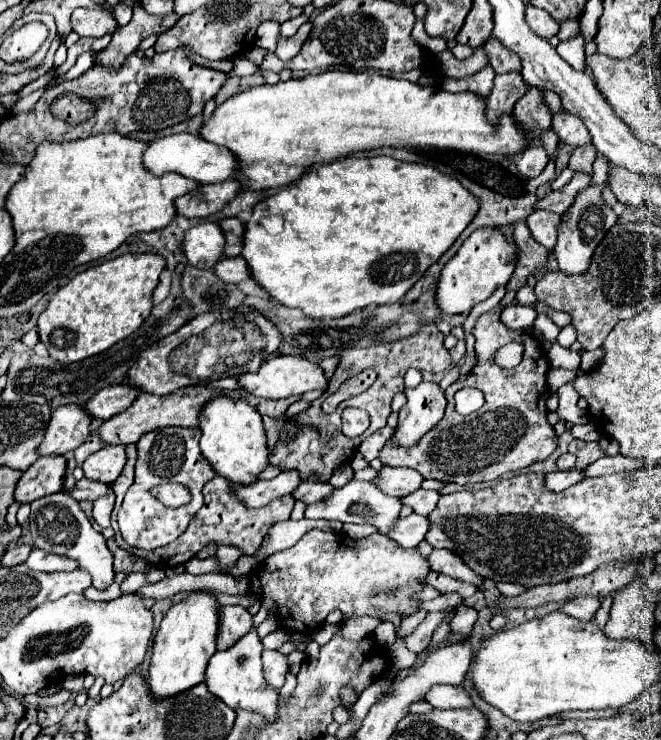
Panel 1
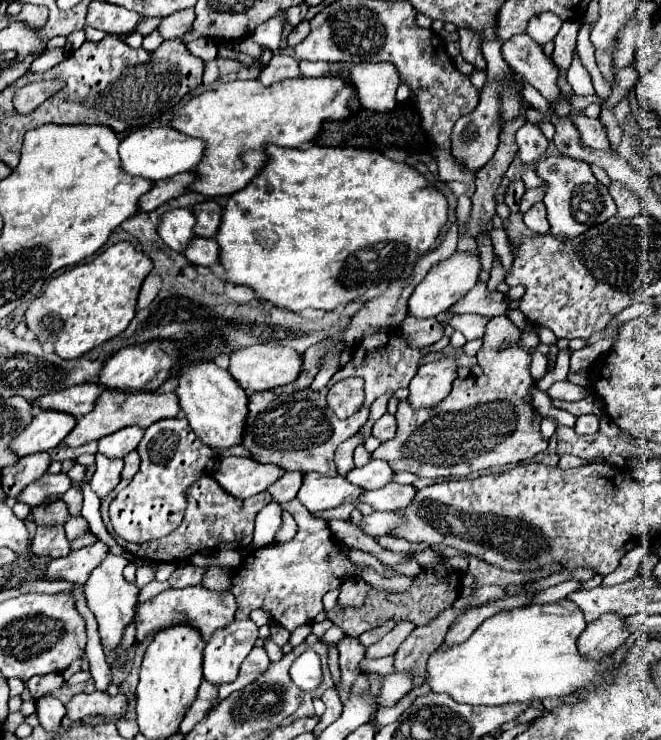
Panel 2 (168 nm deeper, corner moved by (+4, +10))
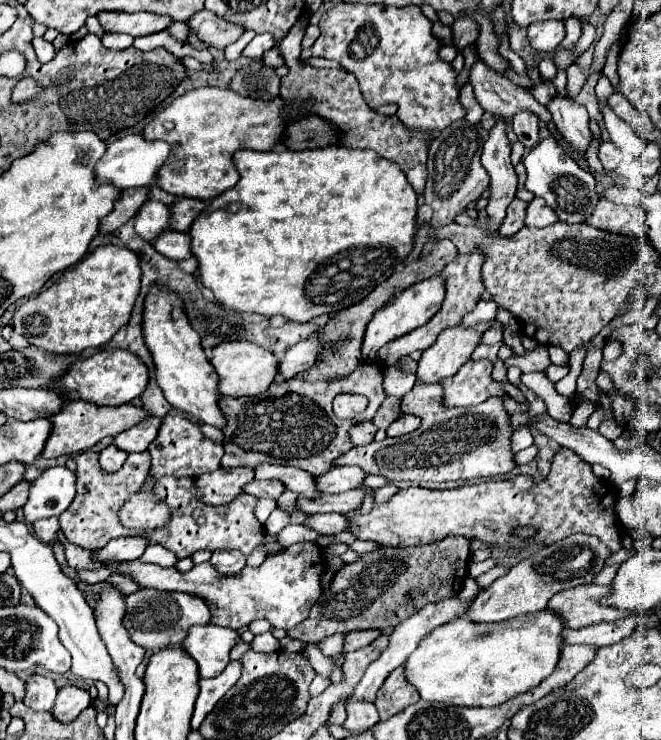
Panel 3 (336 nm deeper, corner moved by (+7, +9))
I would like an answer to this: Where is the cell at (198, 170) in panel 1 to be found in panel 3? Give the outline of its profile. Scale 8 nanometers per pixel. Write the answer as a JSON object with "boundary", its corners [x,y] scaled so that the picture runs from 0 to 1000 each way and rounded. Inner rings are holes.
{"boundary":[[[192,182],[183,188],[174,188],[162,196],[159,209],[147,218],[144,223],[144,247],[156,250],[156,247],[171,247],[180,258],[186,255],[198,255],[198,253],[219,253],[225,250],[234,236],[238,228],[244,226],[244,220],[250,220],[250,215],[256,212],[256,193],[250,191],[219,191],[213,182]]]}

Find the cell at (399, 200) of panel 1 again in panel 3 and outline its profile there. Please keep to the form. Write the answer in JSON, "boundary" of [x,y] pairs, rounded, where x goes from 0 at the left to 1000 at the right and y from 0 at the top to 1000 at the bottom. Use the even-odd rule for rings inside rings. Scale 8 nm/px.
{"boundary":[[[499,196],[489,201],[467,201],[467,204],[440,204],[440,201],[413,201],[413,204],[374,204],[365,201],[356,207],[352,215],[359,231],[362,231],[362,247],[340,258],[337,264],[325,266],[304,291],[292,299],[292,307],[286,309],[289,318],[289,342],[298,350],[301,361],[301,380],[307,388],[319,391],[325,399],[325,409],[334,415],[356,420],[356,423],[392,423],[404,431],[425,426],[434,434],[461,436],[474,428],[516,420],[549,401],[555,401],[564,388],[570,388],[570,380],[579,380],[592,374],[598,361],[622,342],[625,323],[631,315],[628,304],[628,258],[610,231],[592,220],[589,215],[576,215],[567,204],[560,201],[533,201],[519,196]]]}

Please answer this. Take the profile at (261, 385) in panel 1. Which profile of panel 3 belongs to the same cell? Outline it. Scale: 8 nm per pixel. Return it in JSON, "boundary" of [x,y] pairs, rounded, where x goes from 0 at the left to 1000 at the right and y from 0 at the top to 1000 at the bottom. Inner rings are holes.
{"boundary":[[[377,461],[334,464],[319,474],[316,488],[331,507],[331,534],[343,534],[343,536],[392,534],[413,518],[419,507],[419,482],[410,480],[404,472]]]}

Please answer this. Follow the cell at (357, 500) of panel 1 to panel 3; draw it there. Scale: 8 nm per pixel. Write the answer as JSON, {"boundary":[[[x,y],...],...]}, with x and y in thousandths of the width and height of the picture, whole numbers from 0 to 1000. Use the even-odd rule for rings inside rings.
{"boundary":[[[395,626],[395,631],[386,631],[383,636],[386,636],[386,647],[419,647],[449,669],[461,669],[461,672],[480,669],[474,642],[467,642],[464,636],[455,636],[452,631]]]}

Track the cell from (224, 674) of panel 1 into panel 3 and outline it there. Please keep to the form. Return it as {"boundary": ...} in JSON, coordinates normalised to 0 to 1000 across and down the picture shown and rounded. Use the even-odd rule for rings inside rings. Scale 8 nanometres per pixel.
{"boundary":[[[292,845],[274,874],[301,899],[304,915],[331,912],[346,896],[346,880],[362,866],[362,855],[328,845]]]}

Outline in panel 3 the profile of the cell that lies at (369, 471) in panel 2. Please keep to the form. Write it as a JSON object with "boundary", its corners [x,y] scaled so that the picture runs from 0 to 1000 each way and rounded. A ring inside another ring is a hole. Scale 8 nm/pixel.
{"boundary":[[[501,631],[492,642],[480,645],[480,661],[486,666],[519,666],[537,661],[552,645],[546,631]]]}

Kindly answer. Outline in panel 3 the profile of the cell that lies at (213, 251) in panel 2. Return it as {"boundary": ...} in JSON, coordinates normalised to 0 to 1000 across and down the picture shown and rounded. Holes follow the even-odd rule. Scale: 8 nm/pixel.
{"boundary":[[[247,312],[238,323],[228,326],[231,336],[244,345],[250,345],[253,350],[271,353],[271,350],[283,350],[289,347],[289,336],[286,336],[286,318],[283,315],[271,315],[271,312]]]}

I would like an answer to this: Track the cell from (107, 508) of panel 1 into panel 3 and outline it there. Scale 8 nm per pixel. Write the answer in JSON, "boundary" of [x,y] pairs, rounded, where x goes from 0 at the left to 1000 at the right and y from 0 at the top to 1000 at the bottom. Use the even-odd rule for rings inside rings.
{"boundary":[[[165,601],[165,604],[159,604],[159,607],[153,609],[150,626],[153,626],[153,631],[156,631],[159,636],[177,636],[177,634],[186,631],[192,615],[195,615],[192,609],[183,609],[183,607]]]}

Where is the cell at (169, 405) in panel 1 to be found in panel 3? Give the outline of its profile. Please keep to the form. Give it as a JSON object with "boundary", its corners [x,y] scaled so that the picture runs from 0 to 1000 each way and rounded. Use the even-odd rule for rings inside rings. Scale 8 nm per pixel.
{"boundary":[[[104,542],[101,547],[95,547],[95,553],[86,561],[71,564],[74,569],[80,569],[80,588],[74,588],[74,593],[68,599],[68,609],[62,612],[62,618],[77,620],[77,618],[110,615],[110,612],[138,607],[153,593],[174,591],[177,585],[198,580],[204,572],[216,569],[219,564],[222,564],[222,558],[213,550],[201,550],[201,547],[150,550],[150,547],[129,545],[129,542]]]}

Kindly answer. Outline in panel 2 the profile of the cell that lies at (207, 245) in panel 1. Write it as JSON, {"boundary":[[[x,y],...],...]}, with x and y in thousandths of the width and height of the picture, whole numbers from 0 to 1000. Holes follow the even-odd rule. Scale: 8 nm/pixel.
{"boundary":[[[284,281],[257,284],[245,292],[245,297],[239,303],[239,316],[260,338],[278,341],[284,327],[290,327],[290,322],[297,322],[293,305],[297,305],[297,292]]]}

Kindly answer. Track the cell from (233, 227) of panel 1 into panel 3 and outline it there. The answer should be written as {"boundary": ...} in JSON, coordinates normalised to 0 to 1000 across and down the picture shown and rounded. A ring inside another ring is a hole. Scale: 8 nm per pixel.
{"boundary":[[[265,269],[265,274],[259,277],[259,293],[256,293],[256,307],[262,312],[274,312],[283,315],[292,296],[310,282],[307,272],[298,269]]]}

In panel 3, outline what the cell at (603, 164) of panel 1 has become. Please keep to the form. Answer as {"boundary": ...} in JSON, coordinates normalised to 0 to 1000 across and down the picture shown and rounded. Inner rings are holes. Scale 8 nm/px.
{"boundary":[[[915,191],[915,193],[909,193],[909,199],[906,199],[906,218],[912,220],[912,226],[915,226],[918,231],[924,231],[924,228],[930,228],[930,226],[936,223],[936,218],[939,218],[939,204],[936,204],[924,191]]]}

